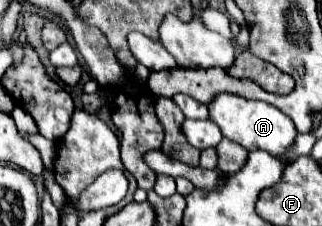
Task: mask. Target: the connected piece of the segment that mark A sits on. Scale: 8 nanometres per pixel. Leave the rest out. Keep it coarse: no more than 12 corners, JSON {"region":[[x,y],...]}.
{"region":[[219,95],[209,105],[223,137],[287,159],[297,129],[263,101]]}

